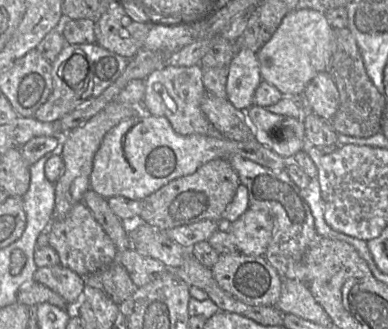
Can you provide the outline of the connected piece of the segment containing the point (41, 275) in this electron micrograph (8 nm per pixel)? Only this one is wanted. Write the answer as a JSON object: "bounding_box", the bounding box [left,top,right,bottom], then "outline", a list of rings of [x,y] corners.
{"bounding_box":[34,264,86,306],"outline":[[[61,264],[38,267],[34,281],[60,294],[72,306],[81,301],[86,286],[84,277]]]}

